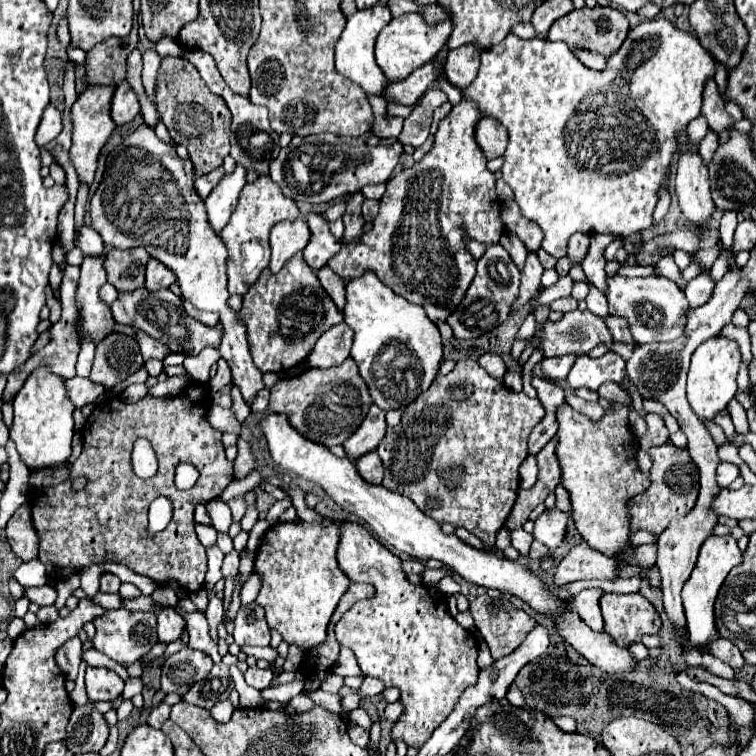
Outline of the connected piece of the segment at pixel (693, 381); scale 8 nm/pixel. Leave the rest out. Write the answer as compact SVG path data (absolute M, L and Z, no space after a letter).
M724 335L706 339L694 351L690 371L688 371L688 399L694 413L700 419L712 419L718 411L726 409L728 401L736 395L736 375L738 375L740 363L742 363L742 353L738 343Z

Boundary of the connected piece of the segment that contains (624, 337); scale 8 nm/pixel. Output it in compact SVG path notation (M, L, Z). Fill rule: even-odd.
M608 317L606 319L606 325L610 327L612 335L614 335L614 341L618 343L626 343L626 345L632 345L632 347L638 347L638 343L634 341L630 329L628 329L628 323L620 317Z

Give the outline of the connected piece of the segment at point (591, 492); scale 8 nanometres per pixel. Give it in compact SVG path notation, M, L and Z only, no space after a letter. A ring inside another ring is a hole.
M612 403L612 411L602 417L600 423L592 423L586 419L586 415L574 411L570 405L562 405L556 411L558 419L558 459L562 467L562 485L570 491L572 497L572 515L576 521L576 529L580 535L588 541L588 545L608 557L616 557L624 547L628 547L628 511L626 503L630 497L642 493L650 485L650 475L640 473L636 467L636 451L638 451L638 439L634 439L630 425L628 425L628 409Z

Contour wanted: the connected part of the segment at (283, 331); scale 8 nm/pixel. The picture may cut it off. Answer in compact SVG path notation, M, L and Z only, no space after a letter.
M302 253L294 255L294 259L290 259L290 263L286 263L286 267L276 275L270 273L270 269L264 269L258 281L244 295L240 315L246 319L254 365L264 373L282 373L302 363L302 359L312 351L318 335L342 321L342 313L320 285L316 273L306 265Z

